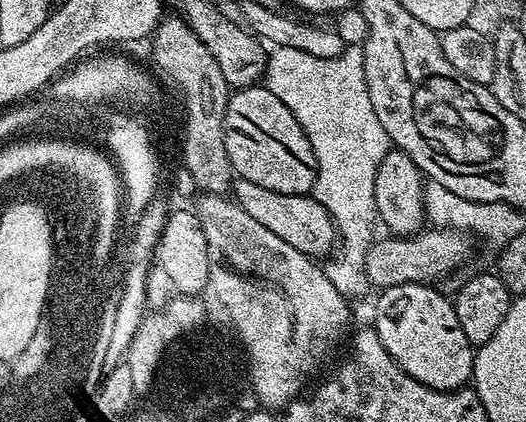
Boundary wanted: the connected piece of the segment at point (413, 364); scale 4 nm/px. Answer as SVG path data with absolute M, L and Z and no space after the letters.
M428 283L396 285L385 288L376 301L374 328L382 347L418 383L431 389L463 389L472 380L474 346L458 323L455 304Z

